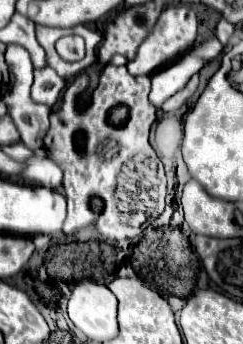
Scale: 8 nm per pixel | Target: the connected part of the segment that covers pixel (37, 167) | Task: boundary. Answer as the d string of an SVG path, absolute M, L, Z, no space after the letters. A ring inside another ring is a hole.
M32 153L24 161L24 167L18 175L28 183L38 183L48 189L56 189L62 185L62 169L52 159L38 157L36 153Z

